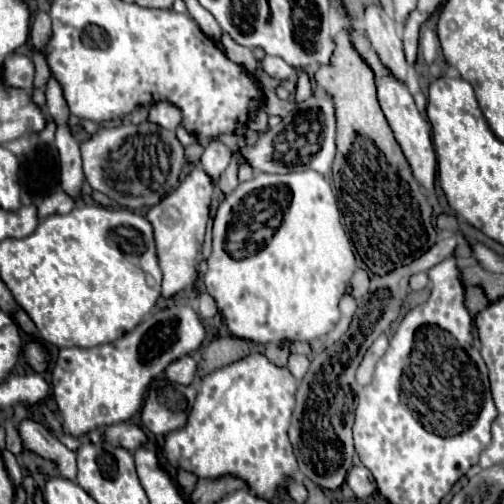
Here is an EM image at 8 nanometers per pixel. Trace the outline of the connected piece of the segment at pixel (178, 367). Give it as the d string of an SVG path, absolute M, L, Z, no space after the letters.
M181 357L167 367L167 377L173 379L173 383L181 383L181 385L191 385L195 373L197 373L197 365L191 357Z

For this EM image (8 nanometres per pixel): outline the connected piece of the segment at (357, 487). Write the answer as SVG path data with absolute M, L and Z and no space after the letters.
M365 465L353 467L347 475L347 485L351 487L351 491L357 495L357 499L367 499L377 491L377 483L371 475L371 471Z

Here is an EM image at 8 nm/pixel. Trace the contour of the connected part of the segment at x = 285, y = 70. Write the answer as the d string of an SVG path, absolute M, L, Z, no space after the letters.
M265 57L265 59L261 61L261 69L263 69L267 75L271 75L271 77L275 77L275 79L281 79L281 81L289 79L291 73L295 71L293 67L289 67L289 65L287 65L283 59L279 59L279 57Z

